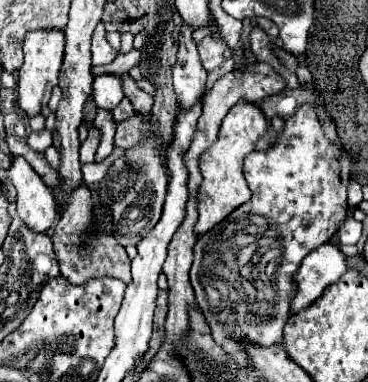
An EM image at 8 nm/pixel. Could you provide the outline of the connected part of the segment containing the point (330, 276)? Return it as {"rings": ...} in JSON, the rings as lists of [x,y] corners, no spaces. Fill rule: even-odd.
{"rings":[[[325,243],[311,251],[301,267],[297,269],[297,275],[293,281],[297,283],[295,287],[295,297],[291,299],[291,315],[297,315],[305,307],[309,307],[315,299],[321,297],[321,293],[337,281],[343,273],[347,271],[345,255],[339,251],[339,247]]]}

